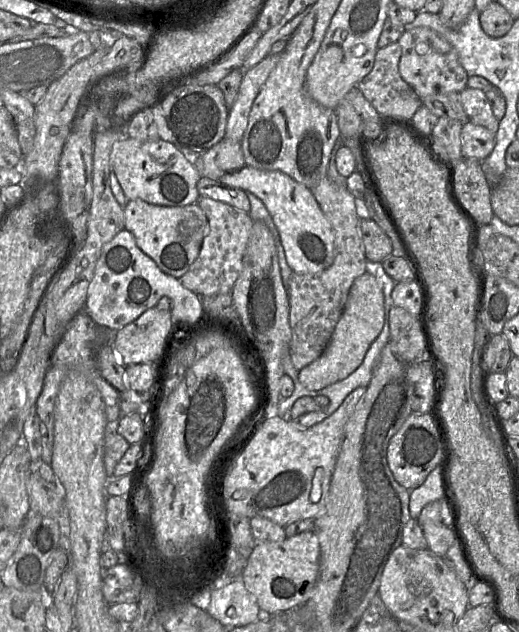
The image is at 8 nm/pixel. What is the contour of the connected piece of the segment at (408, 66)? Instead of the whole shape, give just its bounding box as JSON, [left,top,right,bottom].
[398,27,468,99]

